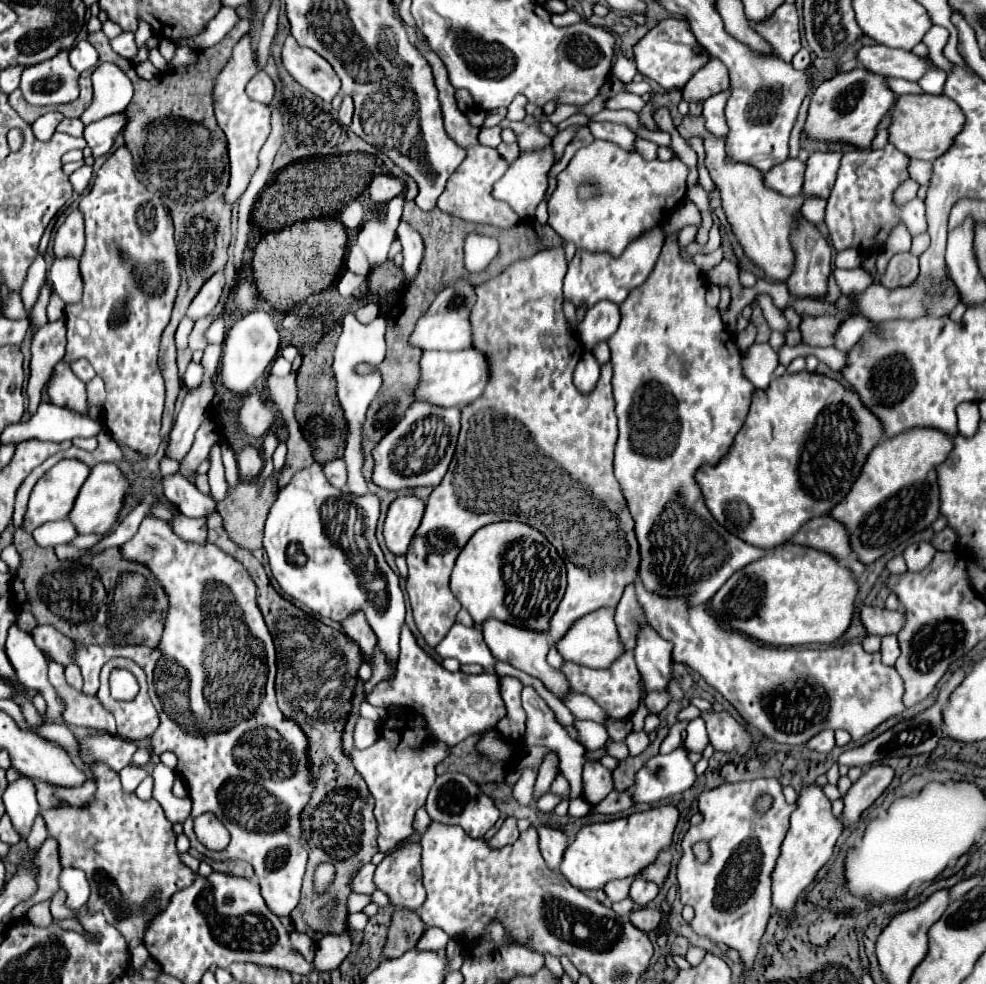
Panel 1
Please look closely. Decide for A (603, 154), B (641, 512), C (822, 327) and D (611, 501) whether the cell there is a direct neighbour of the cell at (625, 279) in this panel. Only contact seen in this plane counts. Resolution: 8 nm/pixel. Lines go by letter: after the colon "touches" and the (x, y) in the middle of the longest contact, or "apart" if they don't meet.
A: touches (623, 249)
B: touches (649, 275)
C: apart
D: touches (562, 283)

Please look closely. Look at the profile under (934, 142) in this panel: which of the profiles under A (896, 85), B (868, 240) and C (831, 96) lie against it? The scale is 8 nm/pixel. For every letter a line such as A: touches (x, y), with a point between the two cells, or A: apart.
A: touches (910, 94)
B: touches (899, 149)
C: touches (893, 105)

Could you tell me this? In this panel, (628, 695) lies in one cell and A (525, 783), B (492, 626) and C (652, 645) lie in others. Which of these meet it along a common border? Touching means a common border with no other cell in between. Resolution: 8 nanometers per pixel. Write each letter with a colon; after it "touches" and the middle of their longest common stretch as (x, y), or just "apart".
A: apart
B: touches (566, 679)
C: touches (639, 671)

